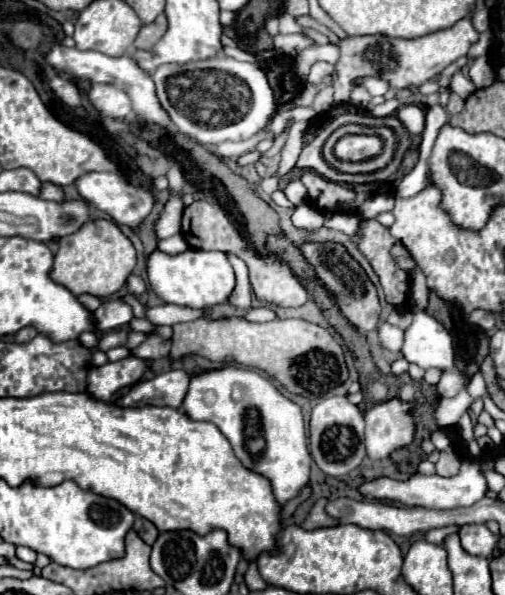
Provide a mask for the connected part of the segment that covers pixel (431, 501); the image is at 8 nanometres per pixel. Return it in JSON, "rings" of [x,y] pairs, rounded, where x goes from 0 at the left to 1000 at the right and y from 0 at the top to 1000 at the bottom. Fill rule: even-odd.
{"rings":[[[917,773],[909,797],[893,800],[893,803],[877,803],[877,800],[865,800],[865,797],[861,800],[818,797],[806,807],[754,800],[754,803],[723,807],[711,817],[711,827],[727,840],[743,840],[743,844],[790,844],[798,850],[838,850],[838,854],[869,854],[869,857],[877,857],[877,854],[909,854],[909,850],[941,847],[945,840],[952,840],[960,834],[964,810],[949,797],[949,776]]]}

